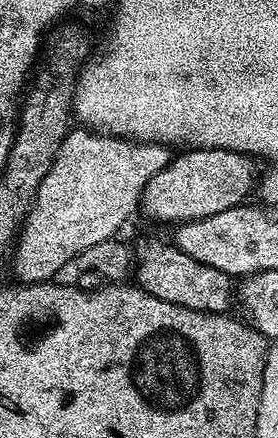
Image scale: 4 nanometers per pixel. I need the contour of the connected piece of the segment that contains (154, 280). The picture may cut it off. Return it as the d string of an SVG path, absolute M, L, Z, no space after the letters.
M144 239L135 244L134 279L146 293L186 309L222 315L234 303L233 276L222 273L222 269L214 269L214 265L194 261L194 257L182 253L182 249L178 249L172 241L163 243L160 239Z

